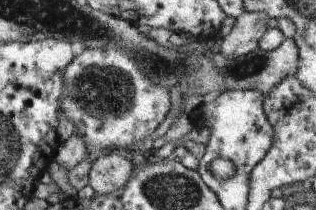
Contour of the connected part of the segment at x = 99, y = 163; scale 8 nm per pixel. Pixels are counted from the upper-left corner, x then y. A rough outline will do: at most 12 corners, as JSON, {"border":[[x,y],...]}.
{"border":[[114,150],[93,159],[89,184],[110,194],[128,182],[132,162]]}

